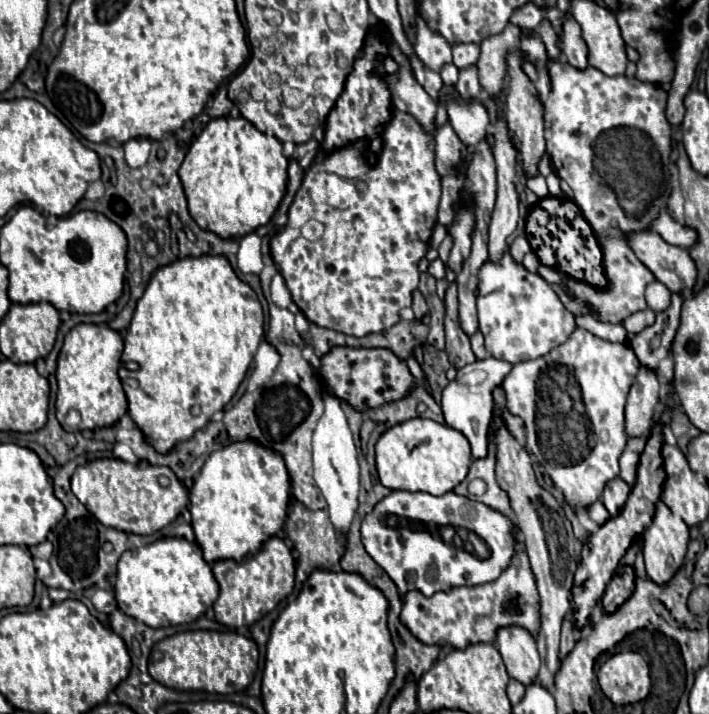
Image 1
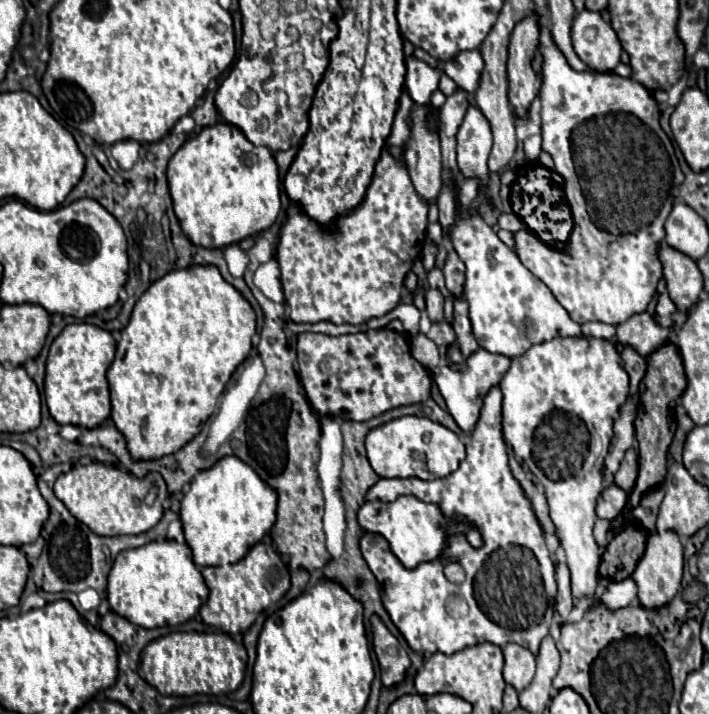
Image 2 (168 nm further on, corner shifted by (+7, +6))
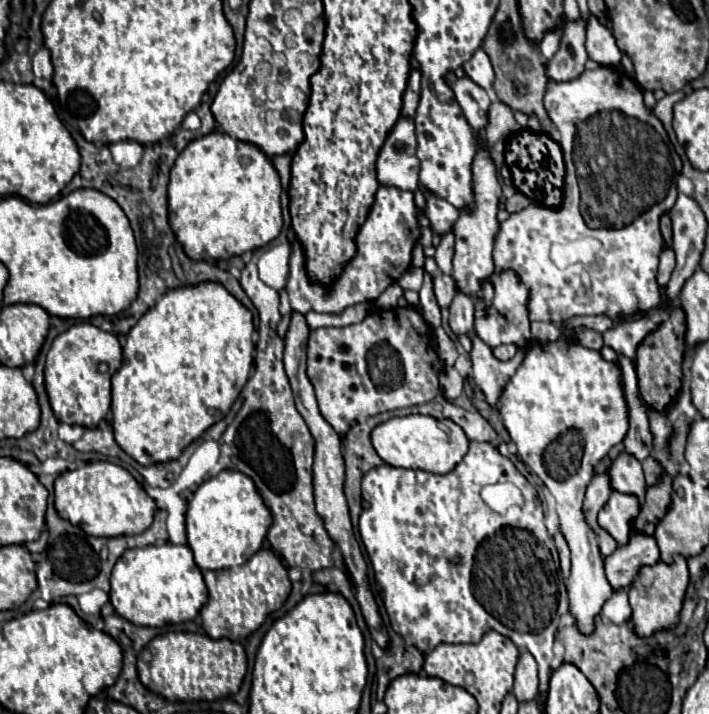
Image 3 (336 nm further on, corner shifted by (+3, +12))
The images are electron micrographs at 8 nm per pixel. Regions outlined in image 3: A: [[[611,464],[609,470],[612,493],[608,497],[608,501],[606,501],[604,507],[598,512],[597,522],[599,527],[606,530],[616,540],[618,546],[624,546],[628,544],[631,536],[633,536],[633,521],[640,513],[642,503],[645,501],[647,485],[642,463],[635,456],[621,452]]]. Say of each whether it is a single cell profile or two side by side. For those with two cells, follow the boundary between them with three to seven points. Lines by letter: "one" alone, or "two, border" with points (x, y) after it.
A: two, border (612, 491), (632, 494), (641, 504)

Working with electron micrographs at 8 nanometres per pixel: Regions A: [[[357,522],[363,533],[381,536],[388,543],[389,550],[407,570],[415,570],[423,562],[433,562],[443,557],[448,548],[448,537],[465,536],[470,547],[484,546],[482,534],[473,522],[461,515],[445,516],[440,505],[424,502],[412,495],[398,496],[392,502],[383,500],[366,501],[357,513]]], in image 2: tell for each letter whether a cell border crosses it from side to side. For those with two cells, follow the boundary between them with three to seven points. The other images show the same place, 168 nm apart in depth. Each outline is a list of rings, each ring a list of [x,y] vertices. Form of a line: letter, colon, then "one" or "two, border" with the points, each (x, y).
A: one

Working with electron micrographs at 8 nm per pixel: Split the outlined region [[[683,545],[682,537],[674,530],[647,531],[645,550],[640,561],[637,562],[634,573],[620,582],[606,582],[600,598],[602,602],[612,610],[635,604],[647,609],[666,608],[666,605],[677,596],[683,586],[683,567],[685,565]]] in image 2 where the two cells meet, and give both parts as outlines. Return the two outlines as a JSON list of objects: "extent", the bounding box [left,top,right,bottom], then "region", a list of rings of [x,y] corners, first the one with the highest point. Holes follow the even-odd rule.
[{"extent":[631,530,685,609],"region":[[[674,530],[647,531],[644,553],[637,562],[634,573],[631,574],[638,588],[637,604],[647,609],[666,608],[666,605],[681,591],[685,565],[683,545],[682,537]]]},{"extent":[601,577,638,610],"region":[[[631,577],[620,582],[606,582],[601,600],[612,610],[637,604],[638,588]]]}]

